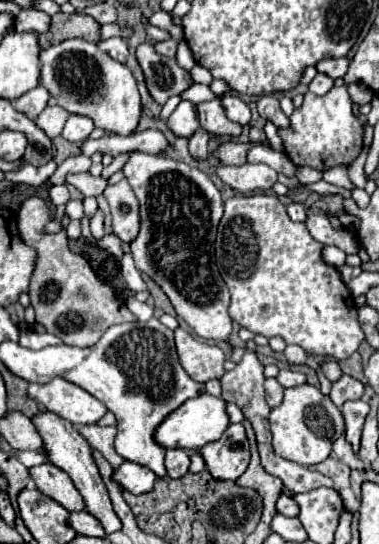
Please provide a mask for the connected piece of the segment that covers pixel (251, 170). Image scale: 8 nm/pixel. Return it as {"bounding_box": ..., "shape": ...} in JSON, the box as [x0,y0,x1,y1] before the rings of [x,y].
{"bounding_box":[217,165,277,193],"shape":[[[219,165],[217,167],[219,179],[235,191],[251,193],[255,189],[267,191],[277,181],[277,173],[269,165]]]}

